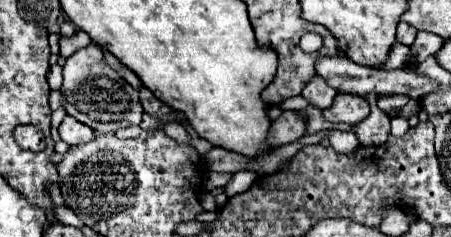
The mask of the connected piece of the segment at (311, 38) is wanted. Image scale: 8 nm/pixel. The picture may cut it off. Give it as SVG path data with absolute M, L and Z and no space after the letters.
M307 32L307 34L301 38L301 50L303 50L303 52L317 52L321 46L323 46L323 38L317 36L315 32Z

